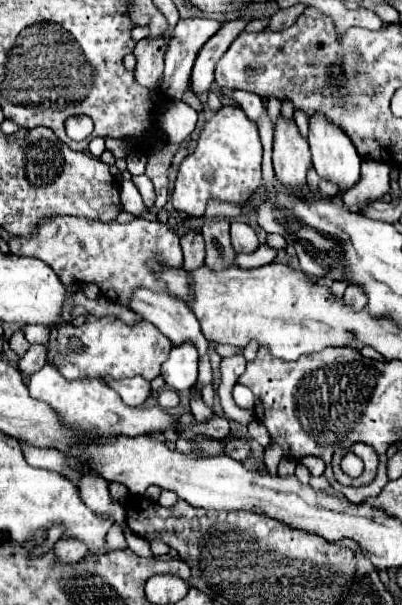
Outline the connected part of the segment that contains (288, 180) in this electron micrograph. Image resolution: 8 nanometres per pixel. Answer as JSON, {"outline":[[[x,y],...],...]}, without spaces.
{"outline":[[[278,115],[274,127],[272,161],[276,177],[286,189],[296,191],[298,187],[304,185],[312,159],[310,159],[308,141],[298,131],[294,119],[284,119],[282,115]]]}

